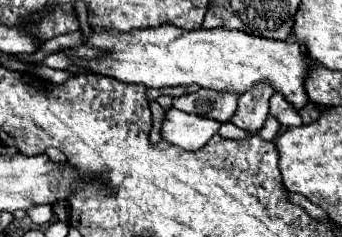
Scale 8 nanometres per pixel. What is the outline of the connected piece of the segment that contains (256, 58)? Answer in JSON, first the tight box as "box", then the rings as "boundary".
{"box":[77,25,311,111],"boundary":[[[161,25],[155,29],[141,29],[131,33],[113,33],[113,31],[95,31],[87,37],[89,47],[105,49],[109,55],[97,61],[77,63],[81,67],[91,69],[99,75],[109,75],[125,83],[141,83],[145,87],[173,87],[173,85],[201,85],[215,91],[229,91],[241,95],[249,91],[249,87],[259,83],[269,83],[275,93],[283,95],[297,111],[309,103],[309,95],[305,91],[305,79],[311,73],[311,61],[301,51],[295,41],[273,41],[261,39],[255,35],[245,35],[243,31],[225,31],[225,29],[177,29],[175,25]]]}

